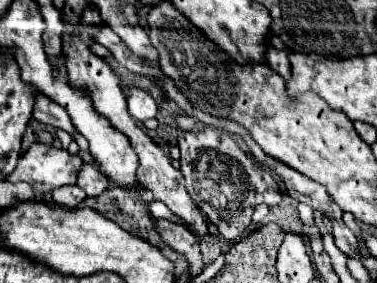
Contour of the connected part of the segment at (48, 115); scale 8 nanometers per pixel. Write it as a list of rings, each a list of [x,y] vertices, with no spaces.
[[[36,93],[36,101],[34,101],[34,119],[44,123],[44,125],[52,125],[56,129],[64,129],[71,136],[74,136],[76,129],[71,122],[68,113],[56,105],[52,99],[44,97],[42,93]]]

